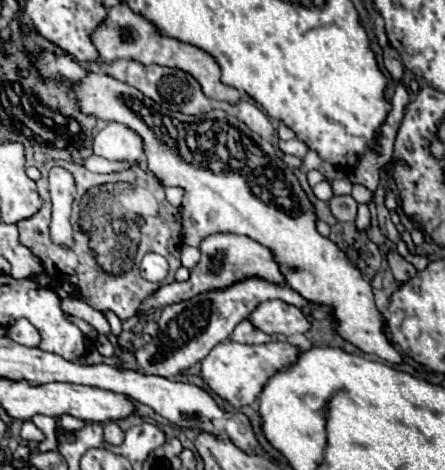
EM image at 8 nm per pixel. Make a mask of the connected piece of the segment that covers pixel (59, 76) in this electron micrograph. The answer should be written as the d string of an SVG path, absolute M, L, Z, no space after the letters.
M40 50L40 52L28 52L28 60L30 60L32 68L40 74L44 84L66 84L76 94L76 106L82 114L88 114L88 116L94 116L94 118L106 120L106 122L120 122L120 124L128 126L130 130L134 130L142 138L146 164L152 170L152 174L160 180L160 184L162 186L178 186L184 190L184 198L182 198L182 206L180 206L182 242L184 244L198 246L198 242L202 238L216 234L216 232L224 232L224 234L248 236L248 238L260 242L262 246L268 246L268 250L272 250L272 254L276 258L276 264L280 266L280 270L284 270L286 284L294 292L298 292L302 298L306 298L310 304L328 306L332 310L332 318L336 322L338 336L342 336L346 342L358 346L364 354L378 356L380 360L390 362L394 366L402 364L402 356L386 340L386 336L382 332L384 322L382 322L382 314L378 312L378 308L374 304L374 294L372 294L370 284L362 278L360 270L350 262L350 258L330 238L324 238L316 230L318 216L316 216L314 204L308 200L298 178L280 160L278 152L274 150L274 146L268 140L260 138L244 122L234 118L234 154L232 154L234 156L234 168L228 168L228 172L226 170L212 172L208 166L184 160L178 152L178 148L188 148L186 142L188 142L190 134L196 136L196 132L202 130L202 122L198 122L198 124L194 122L194 126L192 126L190 120L186 120L186 116L180 112L170 112L170 110L164 112L160 106L154 106L154 104L150 106L148 102L144 102L144 96L136 88L122 84L120 80L116 80L112 76L84 70L68 54L54 54L48 50Z

